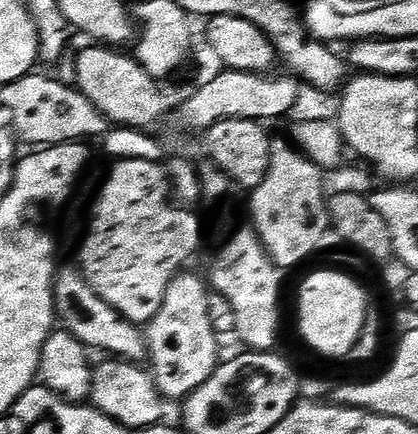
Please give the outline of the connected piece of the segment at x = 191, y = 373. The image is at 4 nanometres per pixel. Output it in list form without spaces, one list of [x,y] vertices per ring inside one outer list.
[[[179,273],[177,278],[171,280],[160,312],[156,312],[154,319],[144,326],[148,366],[158,393],[166,400],[186,399],[192,392],[196,392],[196,388],[203,386],[220,365],[207,283],[203,279],[202,283],[194,274],[186,273]]]

